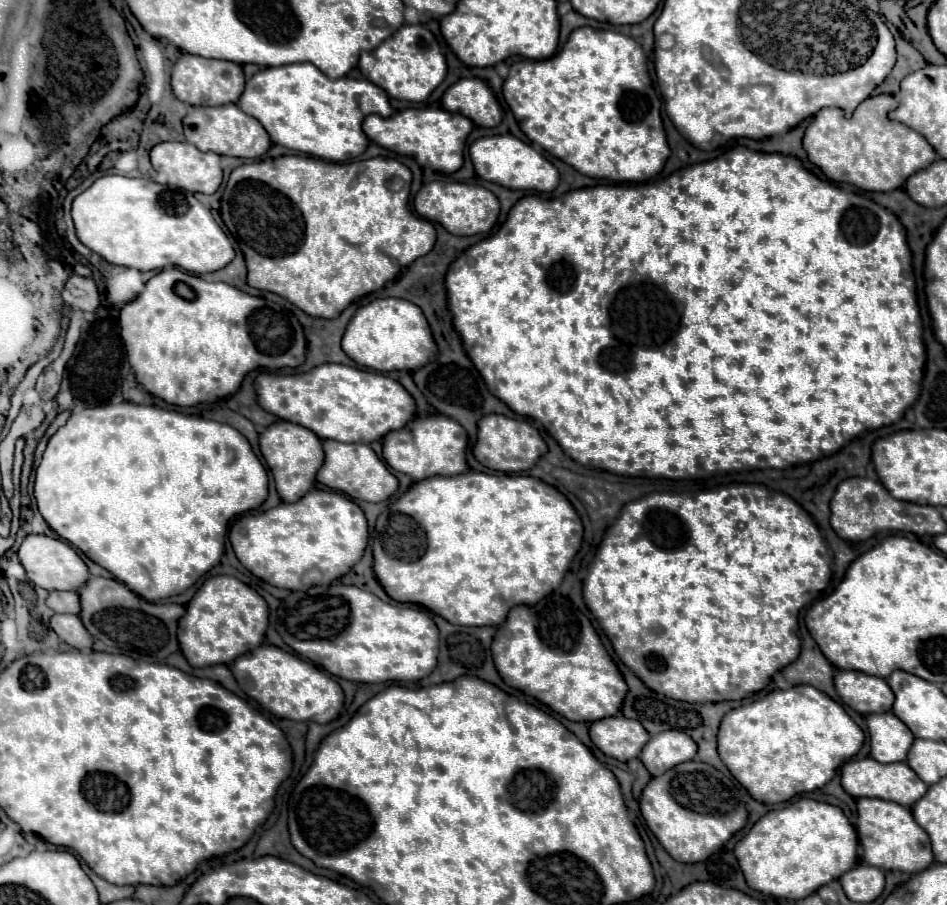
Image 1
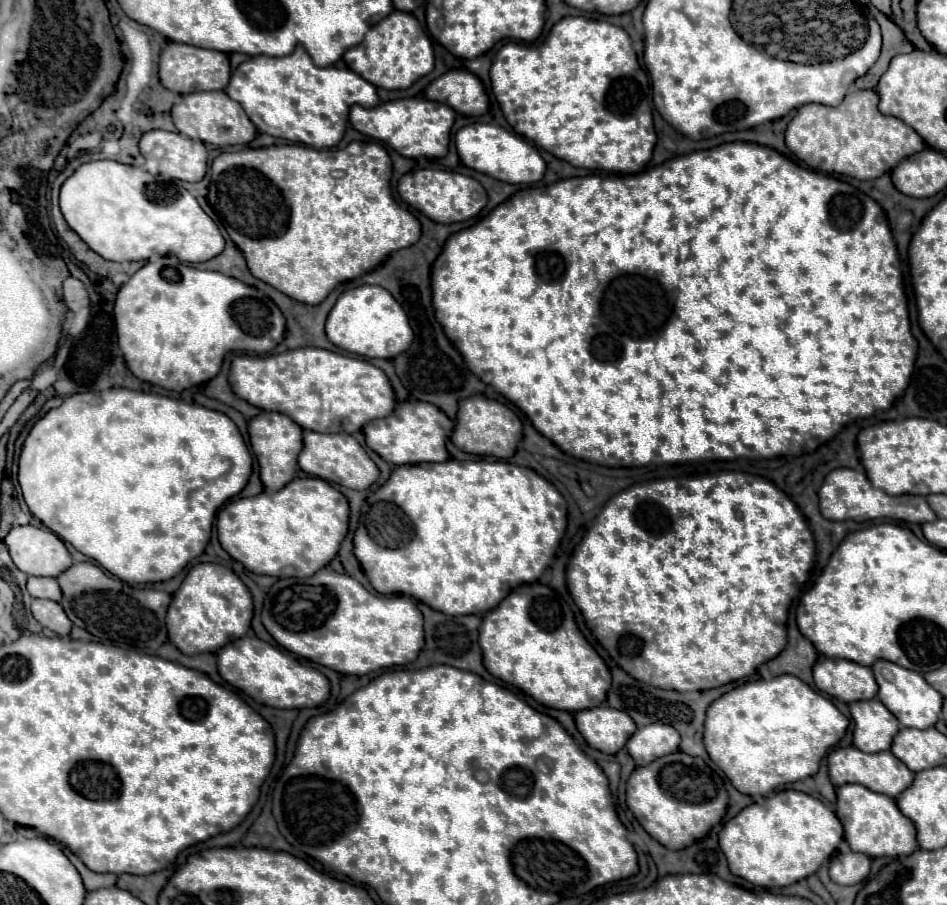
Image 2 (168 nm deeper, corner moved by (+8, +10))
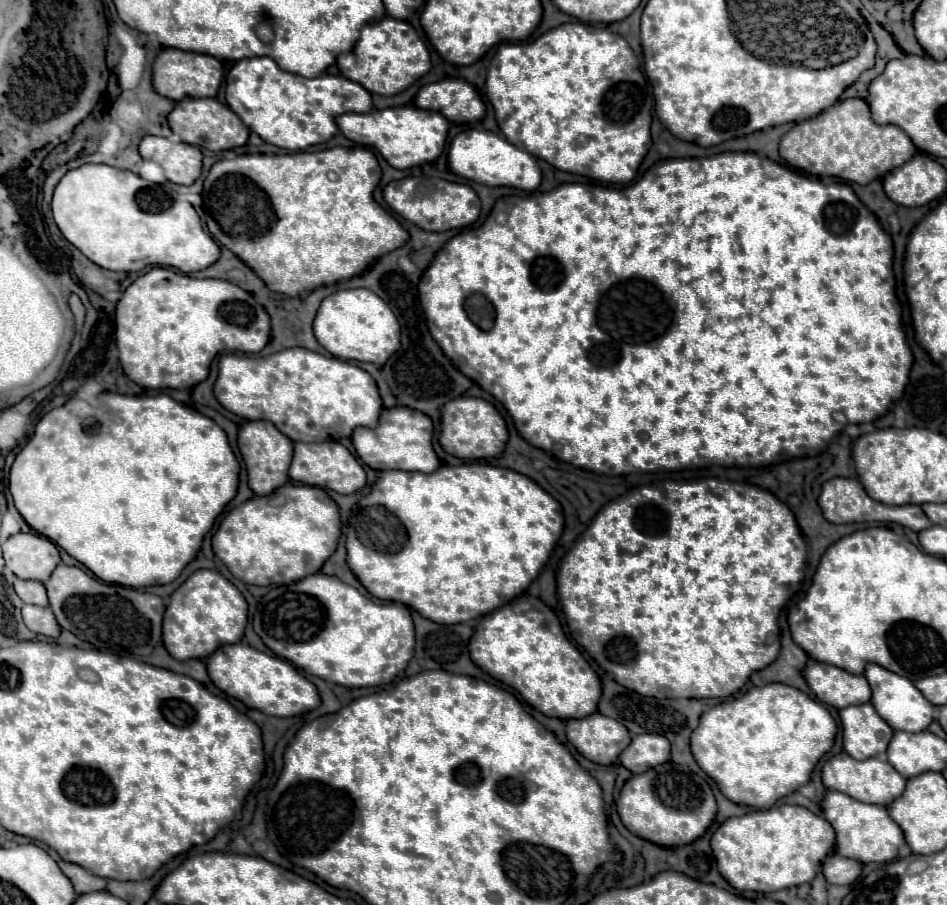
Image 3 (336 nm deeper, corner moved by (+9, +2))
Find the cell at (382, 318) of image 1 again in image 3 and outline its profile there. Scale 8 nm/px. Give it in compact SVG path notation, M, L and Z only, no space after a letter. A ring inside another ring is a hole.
M366 288L338 290L326 296L314 318L314 336L318 344L336 358L372 362L378 366L386 364L400 344L400 328L394 312L380 296L374 296L374 292Z

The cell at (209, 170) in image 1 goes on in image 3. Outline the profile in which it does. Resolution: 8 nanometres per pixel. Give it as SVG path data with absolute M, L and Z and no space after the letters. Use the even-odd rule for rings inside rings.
M144 136L140 142L140 156L158 162L166 178L174 184L192 184L202 172L202 152L184 142L170 142L160 136Z

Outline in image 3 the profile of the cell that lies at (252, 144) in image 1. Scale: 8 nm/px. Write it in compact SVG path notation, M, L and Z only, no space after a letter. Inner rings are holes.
M186 98L176 102L174 110L168 114L168 124L174 134L182 138L186 144L194 144L200 148L208 148L212 152L230 150L246 144L250 130L242 124L242 120L216 98Z

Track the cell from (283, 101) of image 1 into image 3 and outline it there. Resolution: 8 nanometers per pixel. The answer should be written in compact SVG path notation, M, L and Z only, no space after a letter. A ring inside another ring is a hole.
M268 56L238 60L226 76L226 104L256 132L264 142L284 150L304 150L330 140L338 128L334 116L342 112L370 112L372 98L358 82L344 76L322 74L318 78L300 78L284 72Z

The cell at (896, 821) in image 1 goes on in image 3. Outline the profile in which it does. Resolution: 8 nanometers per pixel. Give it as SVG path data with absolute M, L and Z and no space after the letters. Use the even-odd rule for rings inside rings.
M826 792L822 800L824 818L836 830L836 852L858 862L890 862L898 856L898 848L904 842L904 834L898 824L888 816L884 806L864 804L846 796L844 792Z

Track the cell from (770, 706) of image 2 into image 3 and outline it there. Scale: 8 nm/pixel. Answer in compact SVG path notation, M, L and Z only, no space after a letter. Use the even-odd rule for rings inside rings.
M774 682L704 712L690 736L690 752L728 800L770 808L810 780L818 760L832 748L834 736L836 722L820 702Z

